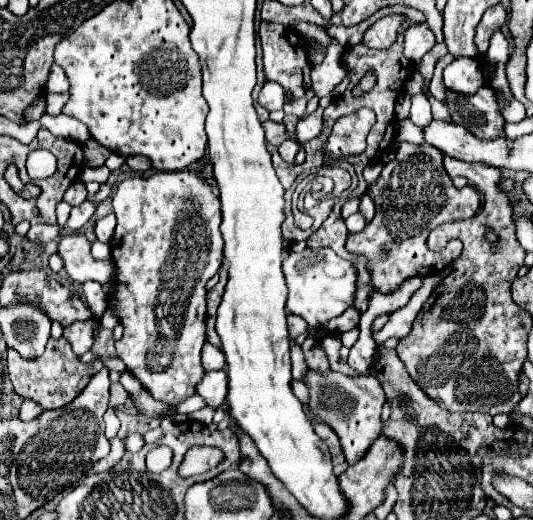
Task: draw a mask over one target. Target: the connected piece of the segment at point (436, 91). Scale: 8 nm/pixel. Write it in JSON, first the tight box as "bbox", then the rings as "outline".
{"bbox":[429,53,453,102],"outline":[[[449,53],[441,57],[441,61],[435,65],[433,77],[429,86],[429,91],[432,93],[433,97],[441,102],[445,101],[445,91],[442,83],[443,70],[447,67],[447,63],[451,63],[451,61],[453,61],[453,57],[451,57]]]}

